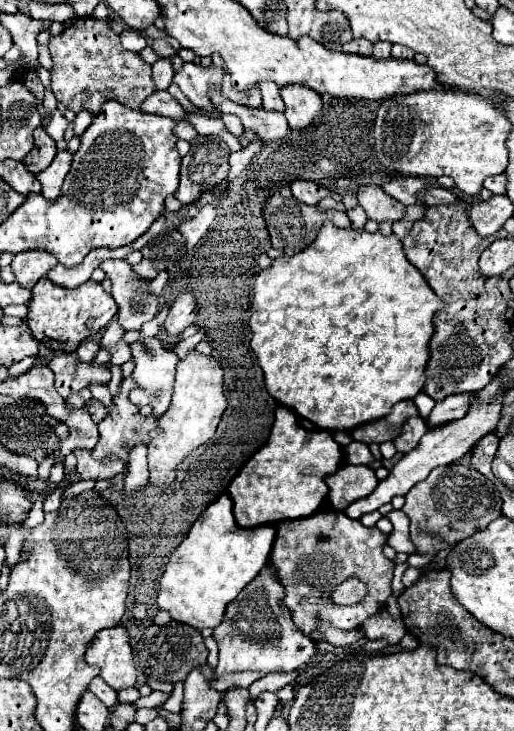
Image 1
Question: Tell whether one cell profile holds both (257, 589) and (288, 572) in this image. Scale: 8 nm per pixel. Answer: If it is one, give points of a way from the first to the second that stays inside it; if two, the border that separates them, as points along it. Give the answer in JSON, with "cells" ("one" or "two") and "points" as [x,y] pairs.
{"cells":"two","points":[[270,560],[272,560],[276,574],[286,589],[285,605],[290,607],[292,618],[296,622],[297,627],[300,627],[306,636],[309,636]]}

